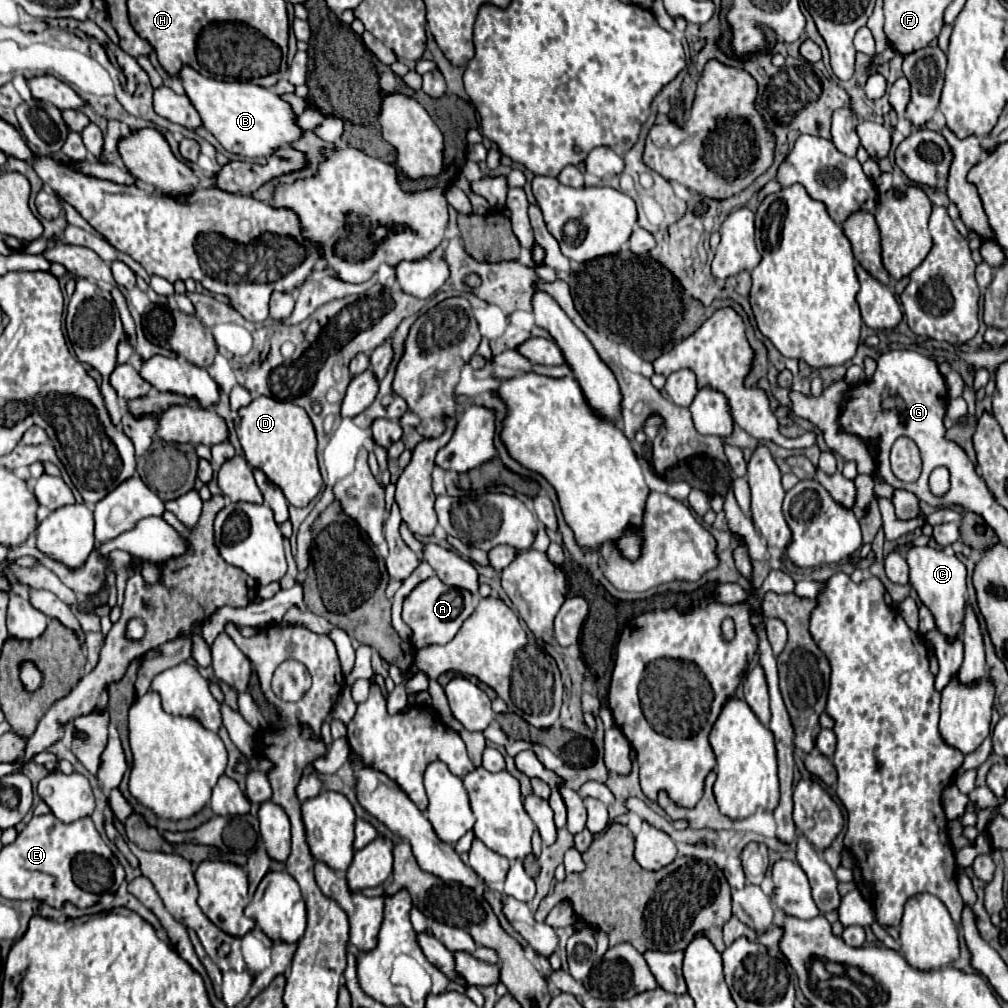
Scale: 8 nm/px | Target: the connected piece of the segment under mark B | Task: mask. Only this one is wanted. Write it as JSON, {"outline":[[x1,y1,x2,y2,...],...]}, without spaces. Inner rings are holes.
{"outline":[[184,66,178,78,184,84,186,96,198,110,204,128,210,130,216,140,232,154,244,158,266,158,272,156,278,148,290,146,304,138,304,130,298,126,292,106,264,86,258,86,251,80,228,82,202,76,190,66]]}

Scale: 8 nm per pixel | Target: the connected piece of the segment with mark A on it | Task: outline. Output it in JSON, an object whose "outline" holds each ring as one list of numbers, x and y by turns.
{"outline":[[430,576,422,584,418,584,402,604,402,620,412,628,412,644,416,648,424,648,430,644,448,644,472,612,474,604,470,602,470,594,446,588,446,584,438,580,438,576]]}

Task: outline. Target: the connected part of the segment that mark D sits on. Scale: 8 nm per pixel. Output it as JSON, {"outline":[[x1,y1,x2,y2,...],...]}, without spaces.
{"outline":[[258,396,252,400,252,404,238,410,238,418,234,420,234,426,238,432,238,440,240,440,240,446,244,450,246,462,252,468,262,470,284,492,286,500,292,506,304,508,310,504,312,498,316,498,316,494,322,488,322,474,320,474,318,458,316,458,316,432,314,432,314,426,312,426,304,408,300,408,292,402,280,402,274,398]]}

